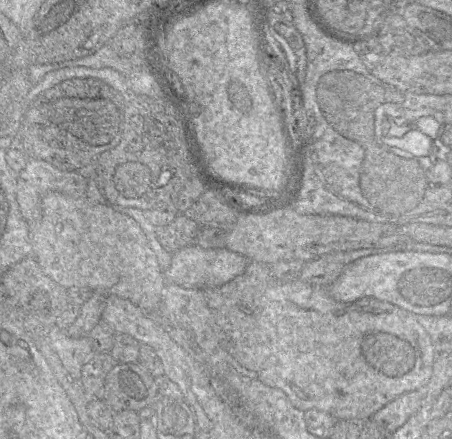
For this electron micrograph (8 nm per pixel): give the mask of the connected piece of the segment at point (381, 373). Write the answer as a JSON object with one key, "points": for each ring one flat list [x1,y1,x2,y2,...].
{"points":[[250,261,246,270,244,271,244,273,237,276,233,280,231,280,231,281,229,281,229,282,227,282,227,283,225,283,225,284,223,284,219,287,203,288,203,290,204,290,204,293,205,293,207,305,210,308,210,310,213,312,213,314,215,315,215,319,216,319,217,324,224,331,224,333,228,336,228,351,229,351,229,353,244,368,246,368,250,372,253,372,255,374,255,376,259,380,261,380,264,384,268,385,270,387,281,389,287,395,291,404,294,407,302,410,303,412,306,411,306,410,309,410,309,409,317,409,317,410,325,411,325,412,329,413,330,415,332,415,337,420,341,419,341,420,362,420,362,421,365,421,365,420,370,419,378,410,383,408,385,405,387,405,389,402,393,401,397,397,399,397,399,396,401,396,405,393,415,391,415,390,423,390,427,386,427,384,428,384,428,382,429,382,429,380,432,376,433,364,434,364,434,360,435,360,435,344,432,341,430,335,425,330,425,328,418,322,417,314,413,314,413,313,411,313,411,312,409,312,409,311,407,311,403,308,400,308,400,307,398,307,398,306,396,306,392,303,389,303,387,301,381,301,381,300,378,300,376,298,362,298,362,299,359,299,359,300,357,300,355,302,351,302,351,303,339,302,339,301,336,301,335,299,333,299,328,294,326,287,314,286,314,285,311,285,309,283,303,282,300,279,296,279,296,280,289,281,289,282,278,281,272,275,270,265,267,265,267,264,264,264,264,263,261,263,261,262,257,262,257,261]]}

